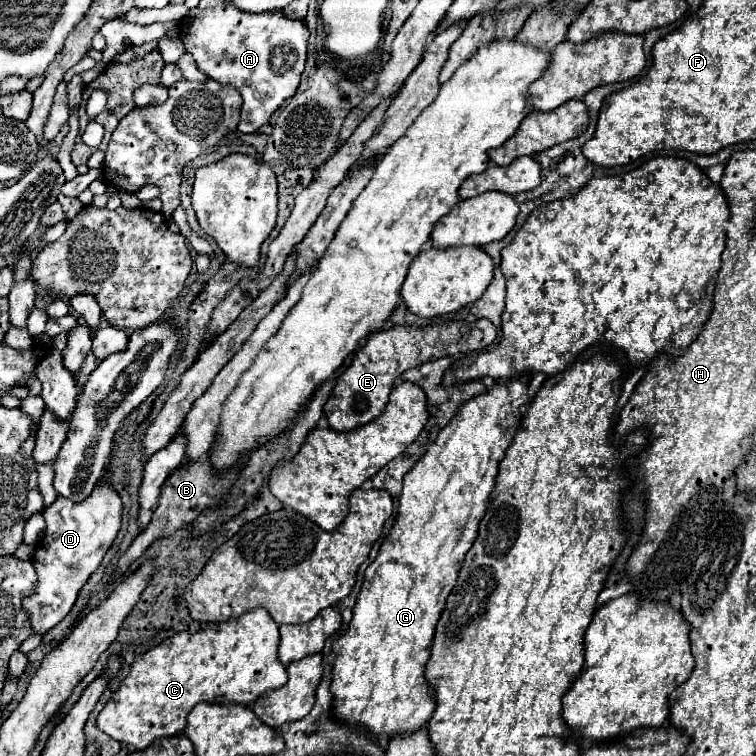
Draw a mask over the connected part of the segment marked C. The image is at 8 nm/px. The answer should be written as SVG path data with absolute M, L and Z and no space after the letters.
M254 609L238 619L230 619L224 623L212 623L196 633L178 633L162 641L154 649L146 651L144 655L136 657L128 677L122 681L120 689L100 711L98 729L108 733L112 739L120 743L128 743L136 749L146 749L156 739L182 733L186 727L188 713L194 709L194 705L202 701L252 705L266 691L274 691L288 681L286 669L276 655L278 643L280 643L278 625L264 609Z

